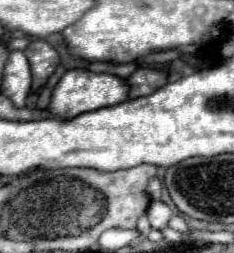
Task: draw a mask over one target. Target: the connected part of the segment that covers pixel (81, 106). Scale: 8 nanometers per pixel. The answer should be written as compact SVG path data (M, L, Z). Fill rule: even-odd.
M74 68L74 70L68 70L60 78L60 82L54 86L52 98L50 98L50 104L48 104L46 110L52 118L66 120L66 118L76 118L84 112L92 112L92 110L122 104L126 98L128 98L128 86L118 76L96 74L96 72L86 72L86 70Z

